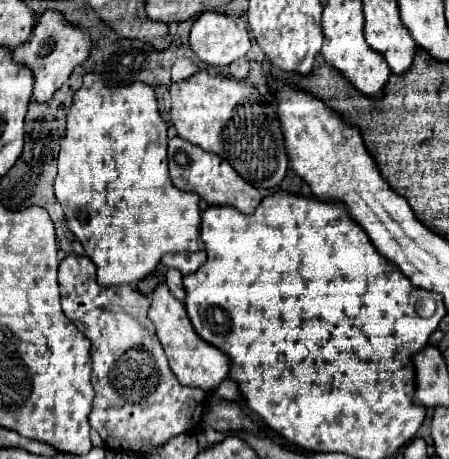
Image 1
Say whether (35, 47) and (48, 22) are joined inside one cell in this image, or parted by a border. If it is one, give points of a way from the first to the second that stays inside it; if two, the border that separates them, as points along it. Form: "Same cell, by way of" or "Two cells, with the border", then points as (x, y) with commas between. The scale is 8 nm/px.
Same cell, by way of (43, 35)

